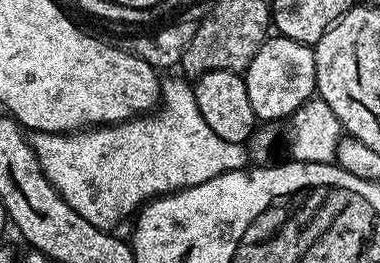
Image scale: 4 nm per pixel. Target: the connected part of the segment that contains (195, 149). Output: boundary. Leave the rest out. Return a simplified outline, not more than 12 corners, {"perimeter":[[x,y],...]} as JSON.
{"perimeter":[[185,77],[149,114],[34,132],[44,176],[113,231],[247,165]]}

